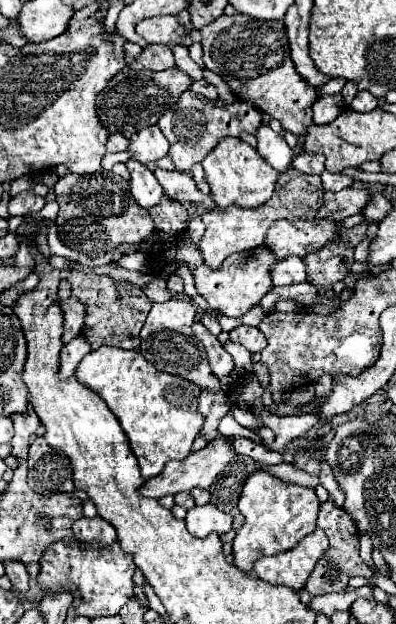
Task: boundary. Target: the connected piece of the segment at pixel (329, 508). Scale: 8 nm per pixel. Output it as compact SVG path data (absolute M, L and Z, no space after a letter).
M332 500L324 502L320 506L320 514L318 514L318 526L328 534L330 538L330 550L318 560L316 570L310 574L306 588L308 592L318 592L318 594L328 594L328 592L344 592L348 586L348 580L354 576L364 576L368 578L372 574L372 570L362 562L360 558L360 546L358 546L358 528L352 524L352 520L348 520L348 514L338 508Z

